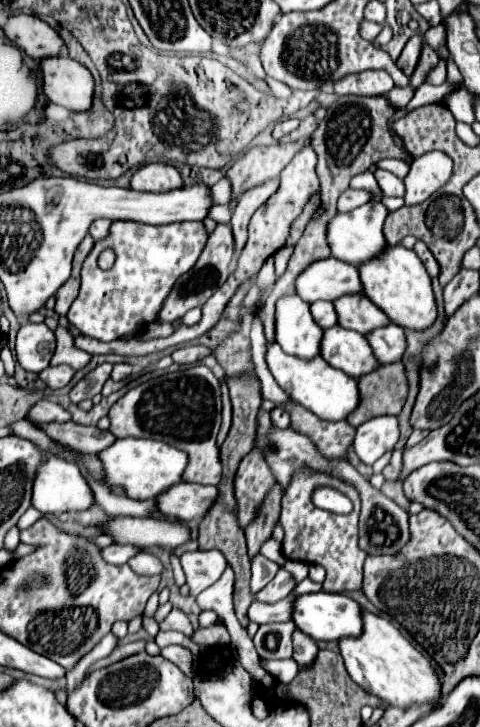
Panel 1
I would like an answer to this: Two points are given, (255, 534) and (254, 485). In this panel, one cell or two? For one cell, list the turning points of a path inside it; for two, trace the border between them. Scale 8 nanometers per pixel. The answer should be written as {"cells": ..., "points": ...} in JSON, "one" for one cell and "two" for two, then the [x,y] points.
{"cells":"two","points":[[244,531],[254,521],[267,495],[271,493],[272,488],[275,488],[277,483]]}

